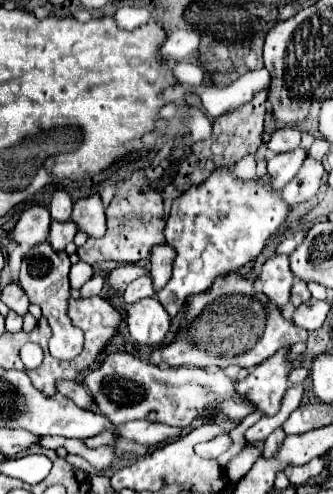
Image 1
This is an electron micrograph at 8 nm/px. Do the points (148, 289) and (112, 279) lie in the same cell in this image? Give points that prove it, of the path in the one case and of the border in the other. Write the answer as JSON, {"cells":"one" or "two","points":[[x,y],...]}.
{"cells":"two","points":[[121,297],[123,293],[126,291],[128,284],[131,284],[136,278],[139,278],[140,276],[147,274],[148,272]]}

